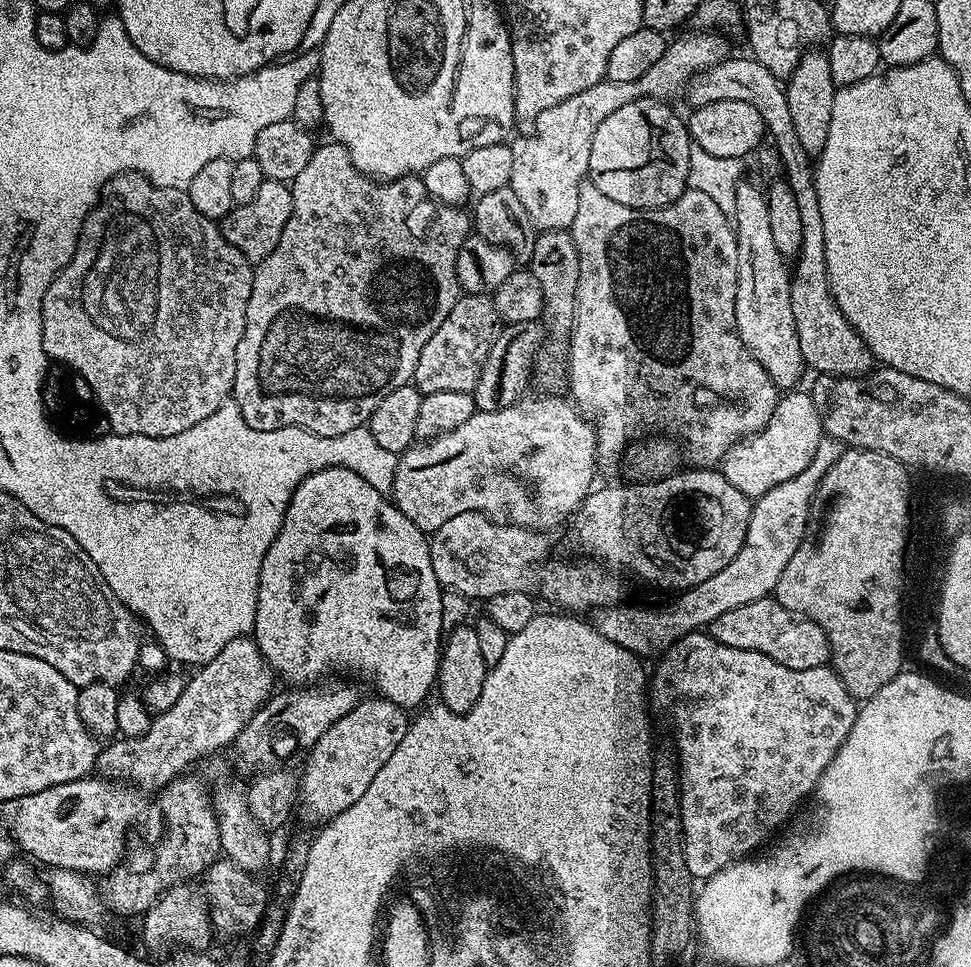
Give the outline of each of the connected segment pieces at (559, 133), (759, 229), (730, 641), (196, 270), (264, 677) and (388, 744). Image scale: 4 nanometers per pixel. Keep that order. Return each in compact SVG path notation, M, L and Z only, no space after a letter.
M696 30L693 36L680 36L665 47L662 58L634 82L614 82L603 79L590 90L542 110L531 125L529 136L520 136L511 141L514 162L510 169L510 187L522 202L526 218L530 218L533 228L540 232L571 229L574 214L578 210L578 190L586 182L590 166L590 142L594 142L594 130L600 118L614 114L618 106L626 102L640 100L649 96L651 100L675 101L675 96L687 89L699 72L705 72L710 66L729 59L728 44L723 35L712 30Z
M748 178L741 179L734 194L734 210L730 217L736 229L736 245L738 246L738 286L736 287L736 329L742 338L744 348L770 374L777 389L792 390L797 387L800 375L806 372L802 358L802 346L798 342L798 330L794 326L794 310L790 306L790 268L786 258L778 254L778 246L770 231L770 210L766 210L768 201L765 189L751 184Z
M765 598L746 602L746 606L734 606L734 610L726 610L726 614L718 614L714 622L706 629L722 646L734 646L734 650L754 650L758 654L766 654L766 658L774 658L774 662L782 662L782 666L790 666L790 670L814 670L823 668L831 661L830 642L822 630L812 620L788 612L775 598Z
M119 172L117 176L110 178L108 183L105 184L103 192L100 193L100 201L96 203L95 208L84 220L84 228L80 231L80 240L76 243L76 249L70 258L70 262L56 275L54 282L50 282L50 286L46 290L42 302L42 346L44 352L47 354L49 361L65 368L71 368L81 380L88 384L88 389L96 395L96 401L100 403L100 408L103 410L105 418L108 419L109 429L115 435L166 438L174 434L182 434L182 430L190 430L190 426L198 426L198 422L202 422L202 418L210 418L210 414L214 414L214 410L218 410L218 406L222 406L232 396L234 370L238 358L238 342L242 342L242 330L246 326L246 306L250 302L253 271L253 265L248 263L248 259L238 250L234 250L234 246L230 246L230 242L226 242L226 238L220 232L219 223L198 214L198 210L194 210L194 202L190 202L185 189L163 188L157 184L151 184L144 176L140 176L136 172Z
M239 636L234 638L234 642L226 642L226 646L222 646L220 653L209 664L197 667L193 672L196 673L187 677L178 702L174 702L170 710L155 713L150 730L146 730L146 734L133 740L120 738L103 745L95 766L95 771L101 777L131 782L140 790L143 788L159 790L165 784L170 784L173 780L185 775L189 771L188 764L194 763L199 756L216 752L227 744L229 747L235 741L237 734L248 725L250 718L254 718L256 711L274 692L274 687L272 688L274 673L258 650L255 639L248 636Z
M383 698L375 699L361 699L354 706L354 710L350 710L350 714L338 718L338 722L334 722L334 726L330 726L330 730L326 730L326 734L322 734L322 738L318 738L318 742L311 745L309 752L312 753L304 764L304 773L299 773L298 776L298 812L308 819L327 822L342 814L342 810L354 806L354 802L358 802L358 798L366 794L370 782L374 782L374 774L378 774L378 770L386 766L390 754L394 754L398 742L402 742L410 723L409 713L394 702Z

